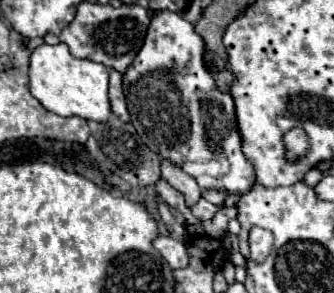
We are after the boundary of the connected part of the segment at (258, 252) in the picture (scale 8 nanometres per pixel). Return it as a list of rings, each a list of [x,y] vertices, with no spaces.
[[[252,228],[250,230],[250,258],[252,262],[260,264],[266,260],[274,244],[274,234],[264,228]]]

